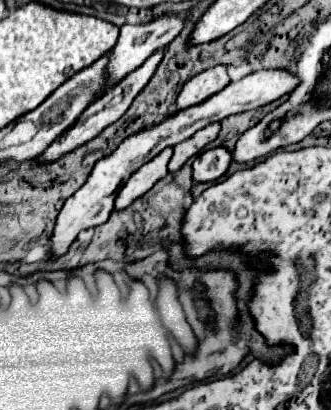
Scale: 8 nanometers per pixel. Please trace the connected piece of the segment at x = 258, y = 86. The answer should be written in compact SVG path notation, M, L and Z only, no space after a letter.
M257 70L257 72L251 72L237 82L231 82L221 92L217 92L217 96L211 96L211 100L205 100L205 104L197 104L197 108L187 108L185 112L179 112L177 116L169 116L161 124L155 124L151 128L145 128L145 130L125 138L121 142L121 146L111 156L107 156L105 160L99 160L95 164L87 182L63 204L63 208L57 216L57 224L53 228L53 234L49 238L49 242L51 242L51 250L49 250L51 256L49 258L55 260L55 258L63 256L81 230L105 224L113 212L113 200L115 200L117 192L121 190L121 186L125 184L125 180L135 170L139 170L143 164L147 164L151 158L155 158L163 148L175 146L175 144L191 138L197 130L201 130L213 122L221 122L227 116L241 114L241 112L271 104L271 102L279 100L281 96L291 94L297 86L299 86L299 78L289 70Z

